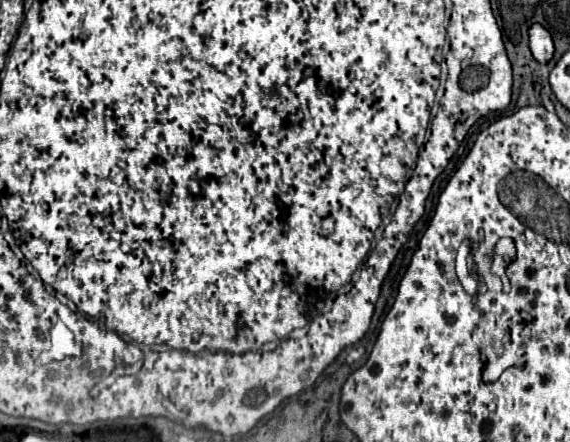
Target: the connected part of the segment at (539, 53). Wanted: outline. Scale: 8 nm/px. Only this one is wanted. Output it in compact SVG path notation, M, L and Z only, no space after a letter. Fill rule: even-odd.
M533 23L529 27L529 45L531 45L531 53L539 63L547 63L553 57L553 41L551 41L551 33L543 27Z

